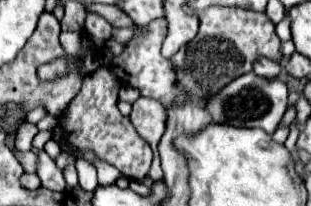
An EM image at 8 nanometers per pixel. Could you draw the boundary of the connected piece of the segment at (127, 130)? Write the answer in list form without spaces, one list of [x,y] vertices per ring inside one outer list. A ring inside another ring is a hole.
[[[98,68],[96,72],[88,74],[84,78],[82,90],[68,104],[68,108],[64,112],[62,128],[64,128],[66,140],[72,142],[74,146],[78,146],[82,150],[96,152],[102,160],[106,160],[108,164],[118,168],[120,174],[126,176],[128,180],[142,180],[142,178],[146,178],[146,174],[150,170],[152,150],[138,136],[130,118],[120,114],[120,110],[116,106],[118,90],[120,90],[120,80],[114,78],[108,70]]]

